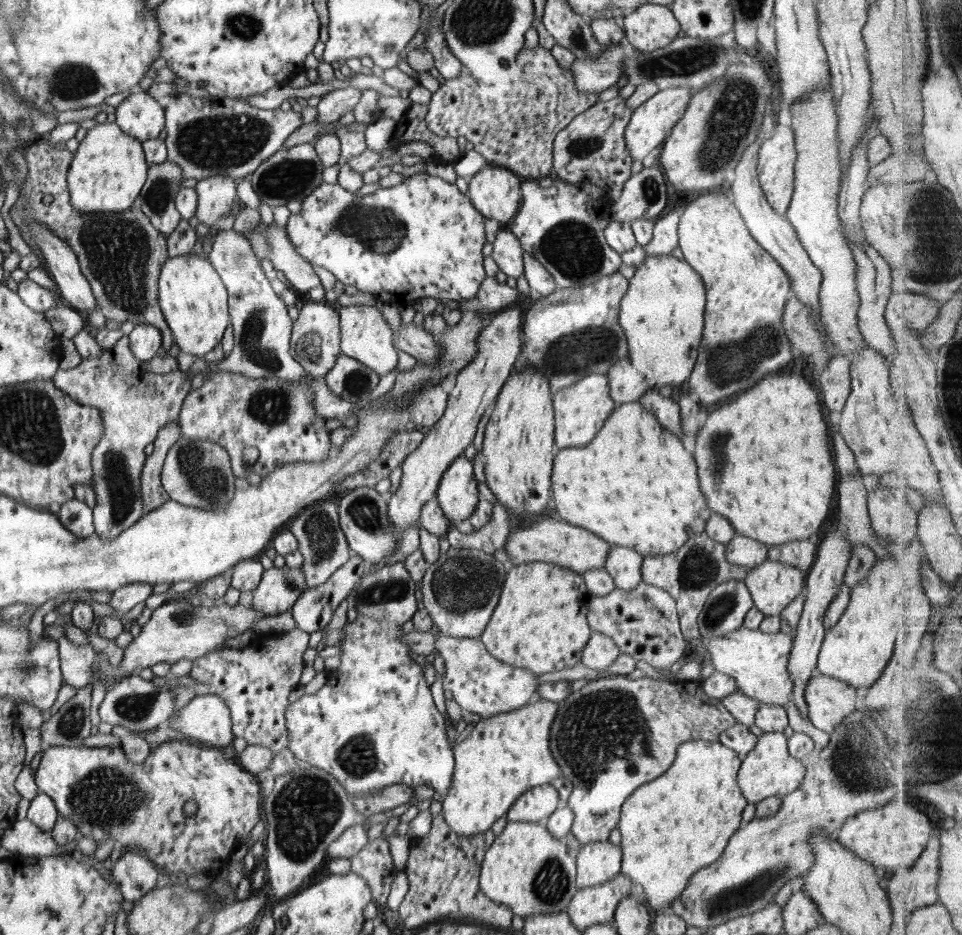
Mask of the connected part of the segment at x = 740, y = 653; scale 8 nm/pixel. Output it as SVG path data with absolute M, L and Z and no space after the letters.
M742 626L724 637L700 638L698 653L710 653L716 672L730 676L736 682L739 692L759 703L784 707L792 700L793 685L786 672L786 664L792 651L794 632L779 631L776 634L766 634L759 629L749 630Z

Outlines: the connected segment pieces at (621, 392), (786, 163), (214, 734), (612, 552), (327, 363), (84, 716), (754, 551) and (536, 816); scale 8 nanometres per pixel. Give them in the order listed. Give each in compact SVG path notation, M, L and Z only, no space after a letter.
M619 360L611 366L606 376L609 378L610 396L617 405L638 401L649 388L648 381L631 360Z
M778 124L774 136L758 150L756 169L766 202L781 215L787 212L792 199L796 160L793 127Z
M217 694L196 695L164 726L172 727L185 736L218 747L227 747L235 739L230 709Z
M613 545L609 550L604 567L615 580L616 588L629 591L639 585L642 578L642 563L643 556L637 550Z
M308 302L304 304L296 320L290 341L290 354L299 362L310 377L323 378L334 366L341 354L341 330L339 312L324 302Z
M92 685L78 688L74 697L60 706L58 712L48 716L39 728L40 737L44 747L66 746L66 747L84 747L84 741L90 737L90 701Z
M736 534L735 537L726 544L725 551L727 559L732 564L751 569L768 559L768 549L769 547L763 542Z
M550 783L534 787L521 794L507 810L510 822L542 822L558 807L558 791Z

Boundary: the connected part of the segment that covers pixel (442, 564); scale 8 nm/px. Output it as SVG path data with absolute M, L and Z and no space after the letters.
M452 547L442 553L436 562L428 565L421 581L420 597L440 633L453 638L480 637L498 605L508 568L493 554L478 549Z

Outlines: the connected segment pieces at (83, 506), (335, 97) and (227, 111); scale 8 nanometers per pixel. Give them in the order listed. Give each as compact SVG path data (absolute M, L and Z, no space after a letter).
M76 498L62 503L57 517L61 523L77 537L88 538L95 532L93 507Z
M352 87L336 89L325 94L316 106L318 109L316 122L325 126L335 122L342 115L352 110L361 96L362 91Z
M172 94L164 101L165 107L165 129L168 133L164 141L167 147L166 161L178 164L182 170L183 179L196 179L201 181L216 176L230 177L234 179L244 178L252 175L264 160L273 156L288 137L303 124L301 112L293 109L282 111L276 109L258 109L249 106L245 101L230 97L206 98L201 101L198 97L190 97L184 94Z

